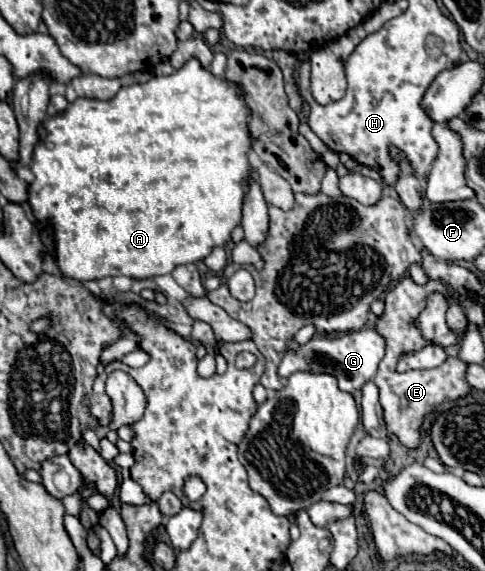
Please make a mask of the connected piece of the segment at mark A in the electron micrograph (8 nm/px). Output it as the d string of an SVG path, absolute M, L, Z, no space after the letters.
M189 59L181 69L165 77L153 77L147 83L137 83L129 87L121 87L121 91L109 99L75 99L63 115L43 121L39 129L39 141L33 153L33 173L35 181L29 185L29 207L33 209L33 217L37 221L49 219L57 239L57 267L75 279L103 279L107 275L129 275L133 279L147 279L171 273L177 265L203 261L213 247L223 247L231 239L231 231L241 223L241 207L245 199L245 175L251 175L249 165L249 149L251 149L251 133L249 133L251 111L245 105L245 97L237 83L229 83L227 79L215 77L209 69L205 69L197 59Z

